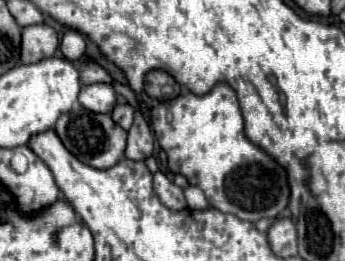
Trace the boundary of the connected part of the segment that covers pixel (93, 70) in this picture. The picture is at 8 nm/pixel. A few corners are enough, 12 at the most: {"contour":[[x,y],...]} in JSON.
{"contour":[[94,63],[80,69],[84,85],[98,81],[112,83],[108,71]]}

